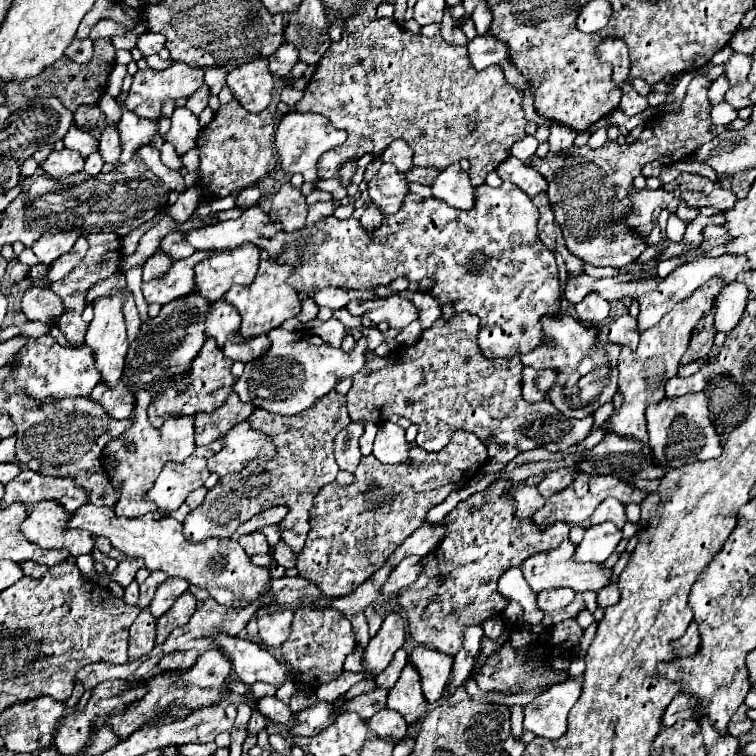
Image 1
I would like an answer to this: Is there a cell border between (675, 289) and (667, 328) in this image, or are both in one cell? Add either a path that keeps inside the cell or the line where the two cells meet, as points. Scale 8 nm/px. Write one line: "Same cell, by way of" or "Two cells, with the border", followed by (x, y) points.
Two cells, with the border (641, 334), (650, 329), (650, 327), (654, 327), (666, 313), (669, 313), (680, 301), (684, 301), (684, 299), (692, 296), (692, 293), (703, 285)

